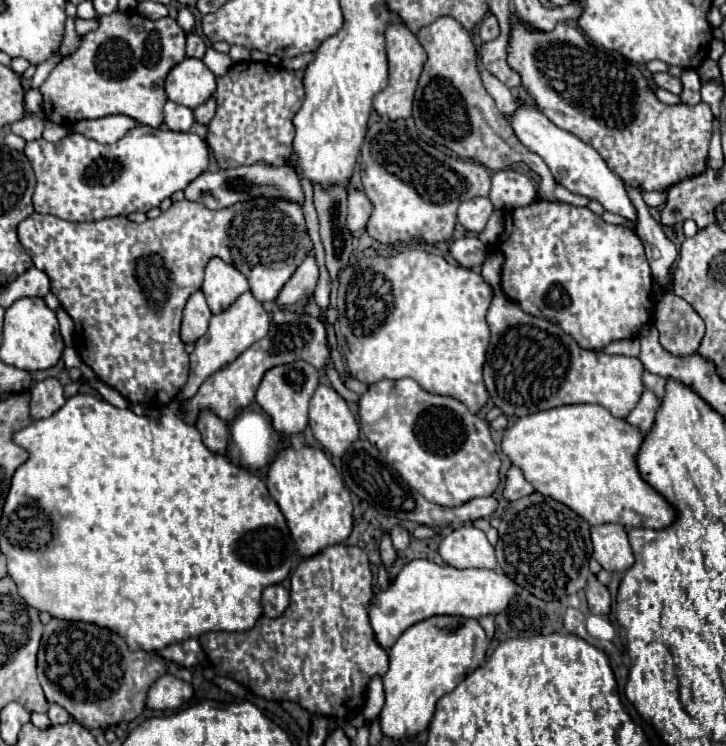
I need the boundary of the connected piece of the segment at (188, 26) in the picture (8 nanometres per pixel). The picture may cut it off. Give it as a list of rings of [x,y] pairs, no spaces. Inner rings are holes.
[[[181,6],[181,8],[179,8],[179,16],[177,16],[177,22],[179,22],[179,26],[181,26],[185,32],[193,30],[195,22],[193,22],[193,14],[191,14],[191,10],[189,10],[187,6]]]

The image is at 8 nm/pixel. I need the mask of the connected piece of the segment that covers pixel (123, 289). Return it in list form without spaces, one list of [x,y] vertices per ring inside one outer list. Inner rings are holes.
[[[255,198],[251,202],[237,202],[235,206],[229,206],[227,210],[207,210],[205,206],[199,206],[197,202],[173,202],[173,206],[163,212],[159,218],[155,220],[147,220],[143,224],[131,222],[127,216],[113,216],[113,218],[103,218],[103,220],[95,220],[95,222],[67,222],[61,220],[57,216],[45,216],[45,214],[31,214],[29,218],[25,218],[19,224],[19,242],[23,244],[23,248],[29,252],[35,268],[39,270],[47,270],[47,276],[51,280],[51,292],[59,298],[61,306],[67,310],[67,314],[73,318],[75,322],[75,338],[73,338],[73,346],[77,350],[77,354],[81,356],[81,360],[97,374],[97,378],[101,382],[105,382],[107,386],[115,388],[121,396],[127,398],[129,404],[143,404],[147,408],[163,408],[167,404],[171,404],[175,400],[175,396],[181,392],[181,388],[187,382],[187,372],[189,372],[189,354],[185,352],[185,344],[179,336],[179,328],[181,328],[181,316],[183,316],[183,306],[187,302],[187,298],[197,292],[201,288],[203,282],[203,270],[209,262],[211,256],[219,256],[227,262],[231,262],[237,270],[241,270],[247,280],[249,280],[249,288],[253,292],[253,296],[259,302],[267,302],[267,300],[275,300],[281,292],[281,288],[287,284],[287,280],[293,276],[293,272],[297,270],[297,266],[303,262],[303,258],[309,254],[309,250],[313,248],[313,242],[307,234],[305,228],[305,218],[303,218],[303,210],[299,204],[293,202],[283,202],[283,200],[265,200],[265,198]]]

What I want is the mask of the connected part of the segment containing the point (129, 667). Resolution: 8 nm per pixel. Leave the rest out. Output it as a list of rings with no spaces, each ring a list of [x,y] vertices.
[[[51,618],[37,656],[37,676],[47,702],[65,708],[85,728],[109,728],[135,720],[147,702],[151,684],[167,674],[169,660],[157,652],[131,652],[127,642],[107,628]]]

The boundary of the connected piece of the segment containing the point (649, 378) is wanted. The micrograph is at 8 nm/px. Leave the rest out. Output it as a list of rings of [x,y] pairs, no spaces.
[[[645,370],[645,374],[643,374],[643,384],[649,388],[649,390],[653,390],[659,398],[665,398],[665,384],[667,384],[667,376],[657,376],[657,374],[651,374],[651,372],[647,372]]]

